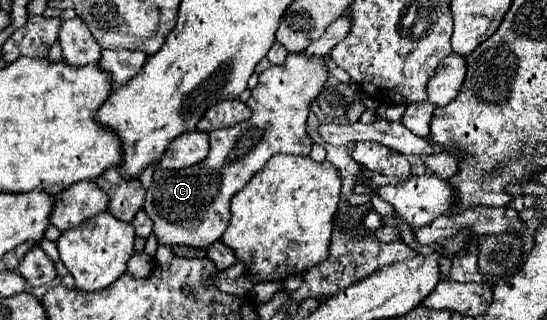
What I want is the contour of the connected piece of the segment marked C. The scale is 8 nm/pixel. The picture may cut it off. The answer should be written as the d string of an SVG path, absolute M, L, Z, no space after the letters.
M289 54L283 64L269 66L259 74L259 82L247 100L253 112L247 122L209 132L209 154L205 160L183 170L157 168L153 172L153 182L147 188L143 208L155 224L153 232L157 234L159 244L209 248L223 236L231 220L231 198L273 154L283 152L307 156L313 144L305 130L309 104L317 98L325 80L327 68L321 58Z

